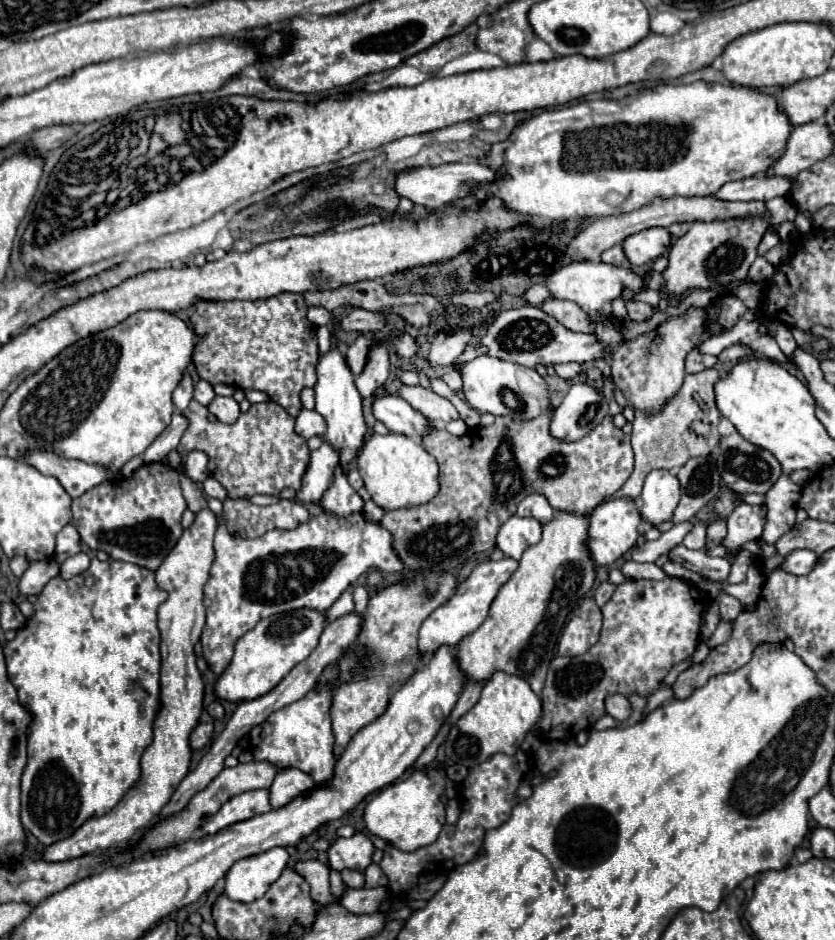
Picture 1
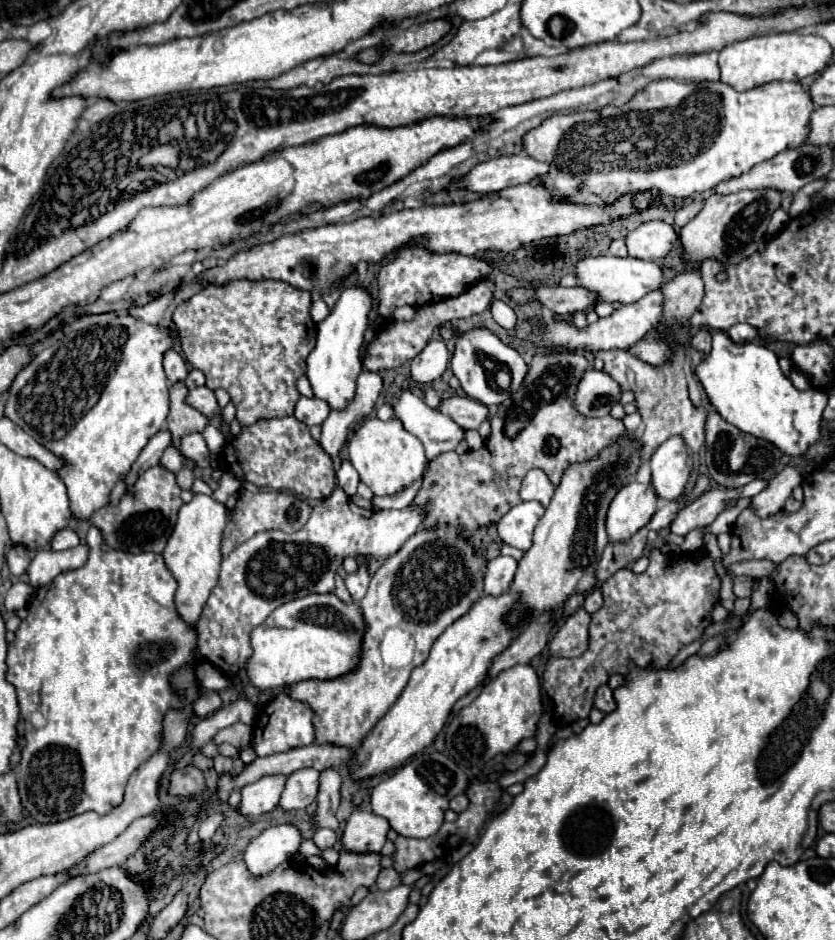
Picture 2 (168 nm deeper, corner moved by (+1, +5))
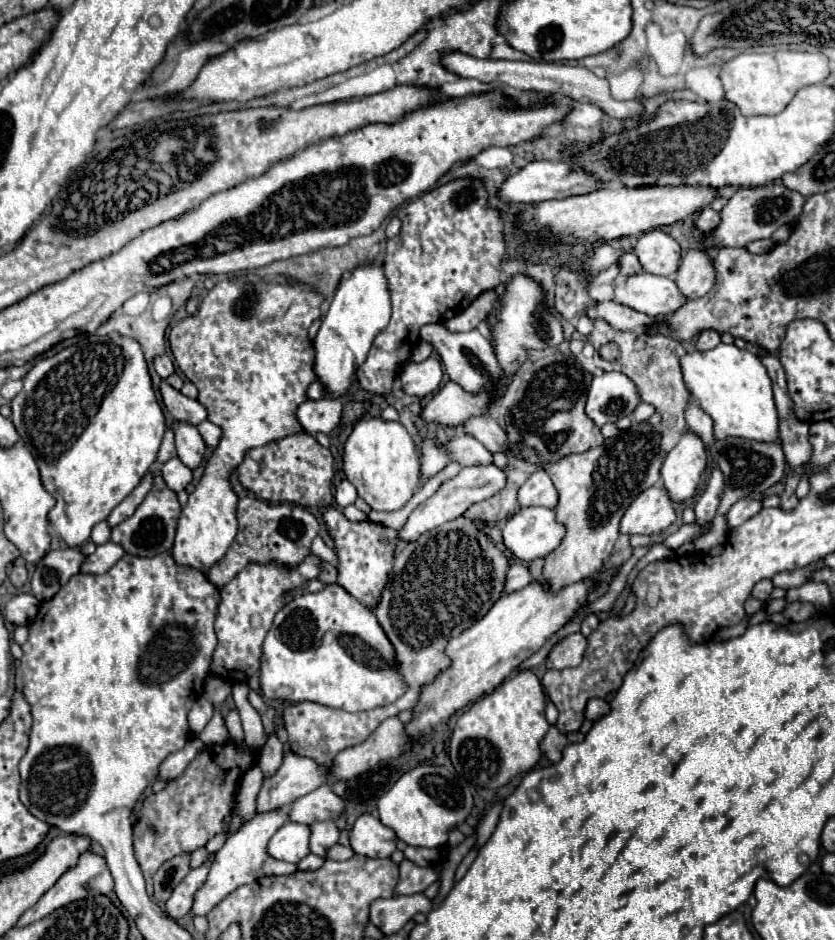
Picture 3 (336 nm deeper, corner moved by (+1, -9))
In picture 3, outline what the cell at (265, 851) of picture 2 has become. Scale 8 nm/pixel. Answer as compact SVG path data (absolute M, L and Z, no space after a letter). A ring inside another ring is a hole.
M285 822L269 840L269 854L283 862L297 864L309 854L311 828L307 824Z

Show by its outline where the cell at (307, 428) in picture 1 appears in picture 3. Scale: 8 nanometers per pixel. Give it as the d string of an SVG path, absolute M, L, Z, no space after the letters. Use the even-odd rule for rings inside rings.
M321 398L321 400L305 400L297 408L297 418L301 426L309 434L329 434L339 422L343 414L343 402L339 398Z

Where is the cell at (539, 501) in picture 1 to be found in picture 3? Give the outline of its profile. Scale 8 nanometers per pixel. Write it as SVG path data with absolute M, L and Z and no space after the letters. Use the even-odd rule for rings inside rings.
M537 470L529 476L529 480L519 488L519 504L521 506L545 506L555 508L557 506L557 490L553 486L553 480L545 470Z

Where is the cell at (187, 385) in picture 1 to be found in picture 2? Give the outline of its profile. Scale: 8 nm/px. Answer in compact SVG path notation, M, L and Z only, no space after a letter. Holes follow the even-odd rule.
M169 350L165 354L165 360L163 360L163 366L165 366L165 374L167 374L167 380L169 384L177 384L177 382L185 382L189 370L187 370L187 364L185 360L175 352L175 350Z

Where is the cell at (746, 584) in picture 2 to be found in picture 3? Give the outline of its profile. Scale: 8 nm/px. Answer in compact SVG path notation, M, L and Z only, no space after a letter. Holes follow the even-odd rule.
M761 580L761 582L757 582L757 584L755 584L755 588L753 588L751 596L755 596L755 598L759 598L759 600L767 602L767 600L769 600L769 596L771 596L771 592L773 592L773 582L771 582L771 580Z

